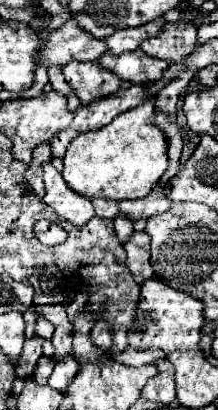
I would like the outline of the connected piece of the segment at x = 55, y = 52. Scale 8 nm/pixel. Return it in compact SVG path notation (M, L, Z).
M70 18L66 24L50 34L48 42L44 44L44 58L40 58L40 64L64 66L72 60L96 62L96 58L106 50L108 46L104 40L80 28L76 18Z

